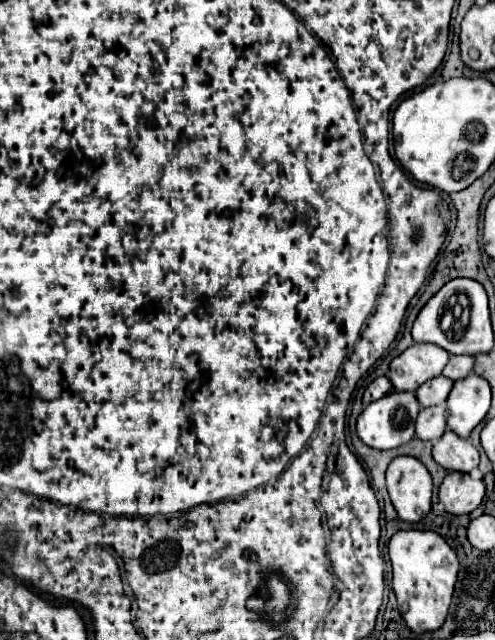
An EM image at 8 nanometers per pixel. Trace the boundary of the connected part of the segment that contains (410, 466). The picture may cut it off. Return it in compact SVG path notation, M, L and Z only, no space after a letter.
M398 456L386 470L386 486L390 500L404 522L418 522L430 512L432 478L420 460Z

